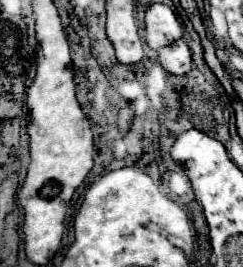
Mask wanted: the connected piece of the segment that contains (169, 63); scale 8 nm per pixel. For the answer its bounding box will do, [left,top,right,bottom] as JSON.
[159,39,191,75]

